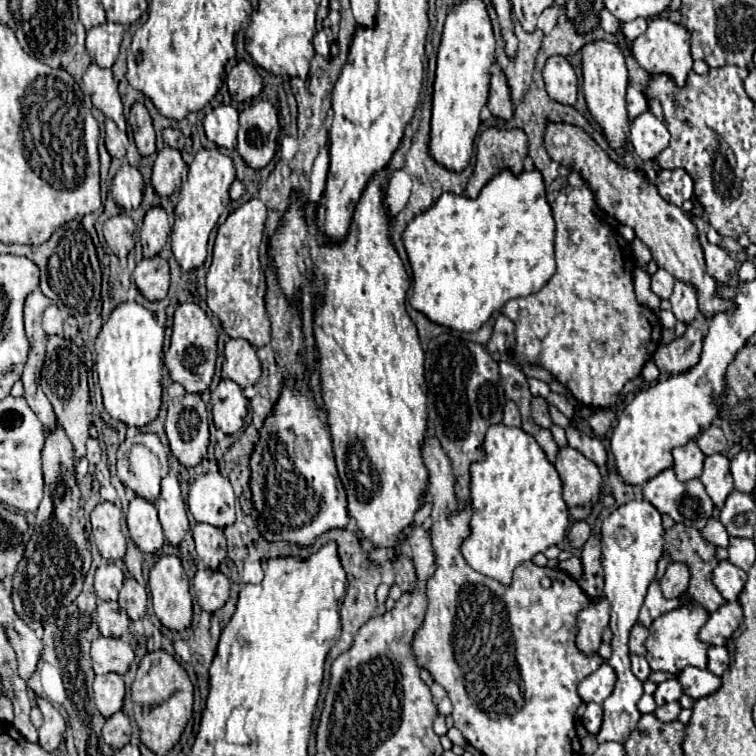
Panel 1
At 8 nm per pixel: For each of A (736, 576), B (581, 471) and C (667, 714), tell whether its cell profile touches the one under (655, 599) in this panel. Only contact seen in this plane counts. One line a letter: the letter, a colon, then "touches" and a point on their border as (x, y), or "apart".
A: apart
B: apart
C: apart

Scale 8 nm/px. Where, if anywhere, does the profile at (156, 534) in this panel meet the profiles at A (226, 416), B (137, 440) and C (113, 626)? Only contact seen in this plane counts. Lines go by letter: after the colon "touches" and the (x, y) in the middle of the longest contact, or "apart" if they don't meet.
A: apart
B: touches (143, 497)
C: apart

